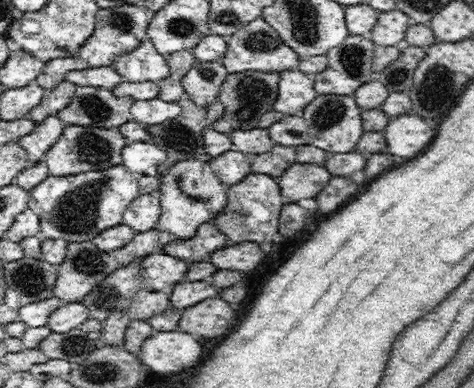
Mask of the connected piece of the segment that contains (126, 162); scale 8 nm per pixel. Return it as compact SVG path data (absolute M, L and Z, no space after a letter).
M133 142L122 148L122 164L137 179L158 176L158 168L164 164L166 152L154 142Z

